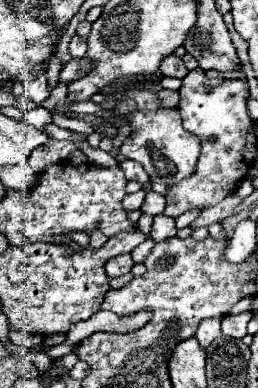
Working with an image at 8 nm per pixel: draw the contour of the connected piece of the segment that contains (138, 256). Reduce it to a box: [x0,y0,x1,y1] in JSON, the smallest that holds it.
[132,238,156,262]

